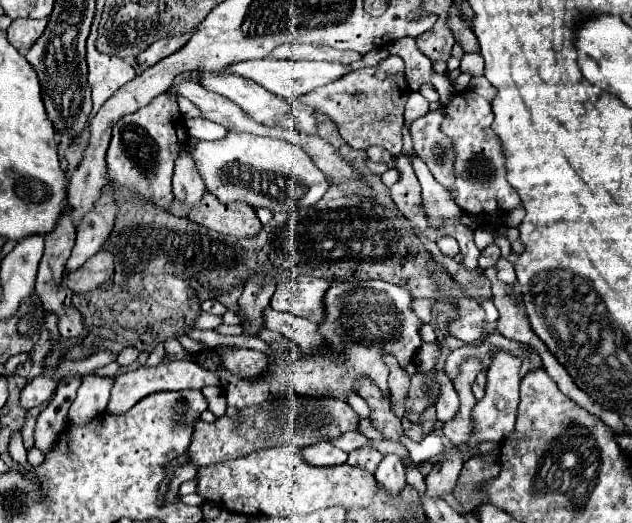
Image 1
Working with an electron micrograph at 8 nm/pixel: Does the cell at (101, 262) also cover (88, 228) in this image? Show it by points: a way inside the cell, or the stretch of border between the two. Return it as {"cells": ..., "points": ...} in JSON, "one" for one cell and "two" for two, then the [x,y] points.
{"cells":"two","points":[[64,273],[72,274],[80,270],[81,266],[89,258],[92,258],[102,249]]}

